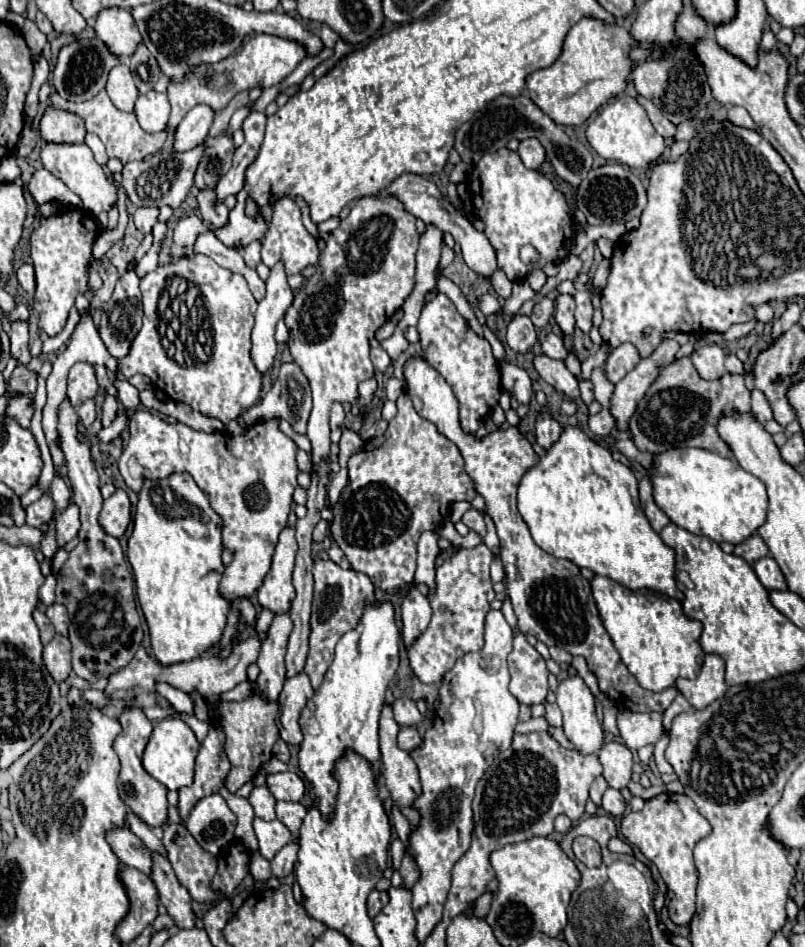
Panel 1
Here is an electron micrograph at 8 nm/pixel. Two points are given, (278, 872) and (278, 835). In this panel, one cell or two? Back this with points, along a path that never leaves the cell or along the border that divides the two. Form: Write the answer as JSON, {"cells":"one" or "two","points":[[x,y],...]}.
{"cells":"two","points":[[270,861],[273,860],[275,854],[277,854],[277,852],[279,852],[279,850],[281,850],[283,846],[292,843],[298,844]]}

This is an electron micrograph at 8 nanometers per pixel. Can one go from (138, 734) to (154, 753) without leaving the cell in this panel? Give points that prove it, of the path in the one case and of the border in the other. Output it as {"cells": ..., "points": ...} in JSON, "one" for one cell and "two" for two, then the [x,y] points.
{"cells":"two","points":[[154,724],[153,733],[142,757],[142,763],[145,770],[155,780],[164,784],[168,791]]}

